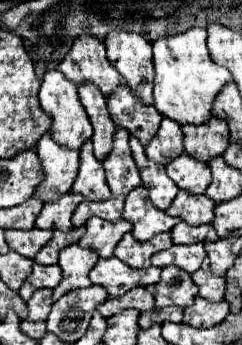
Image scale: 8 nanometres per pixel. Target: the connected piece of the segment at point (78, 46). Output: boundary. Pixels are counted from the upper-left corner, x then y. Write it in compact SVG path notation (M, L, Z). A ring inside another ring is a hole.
M82 33L74 39L70 51L58 67L74 83L96 83L104 95L110 95L122 83L120 73L106 57L104 43L90 33Z

